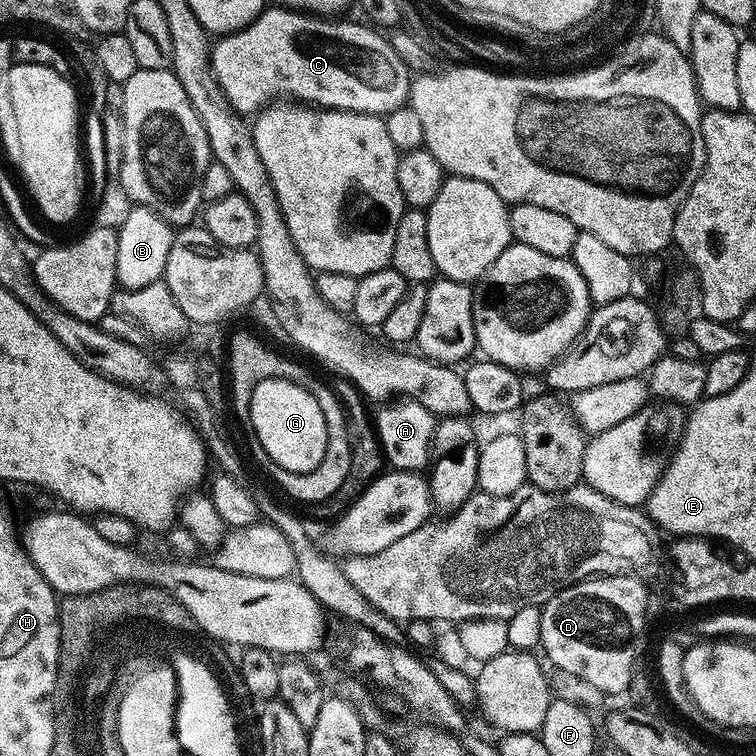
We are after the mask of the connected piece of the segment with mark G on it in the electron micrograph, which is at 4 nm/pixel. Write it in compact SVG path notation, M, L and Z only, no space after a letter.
M275 376L259 381L250 398L249 420L250 428L256 431L255 443L260 444L266 454L277 466L286 473L309 473L320 465L326 454L326 418L318 402L303 386L294 381L286 381Z

